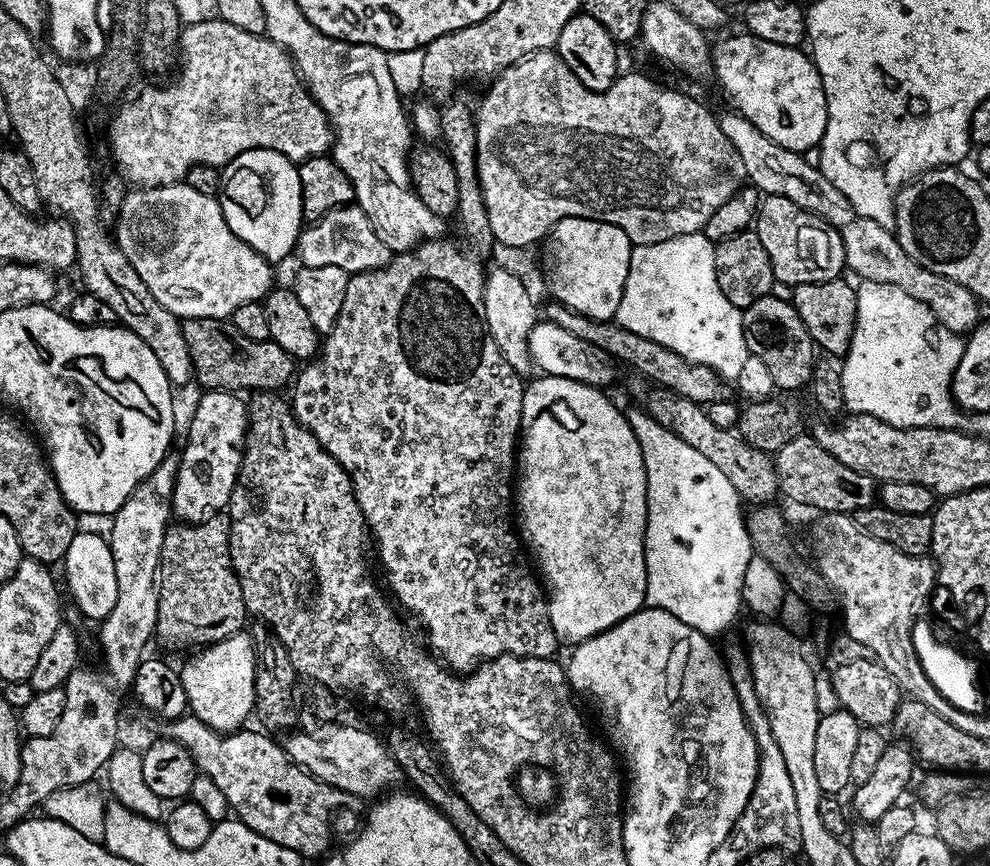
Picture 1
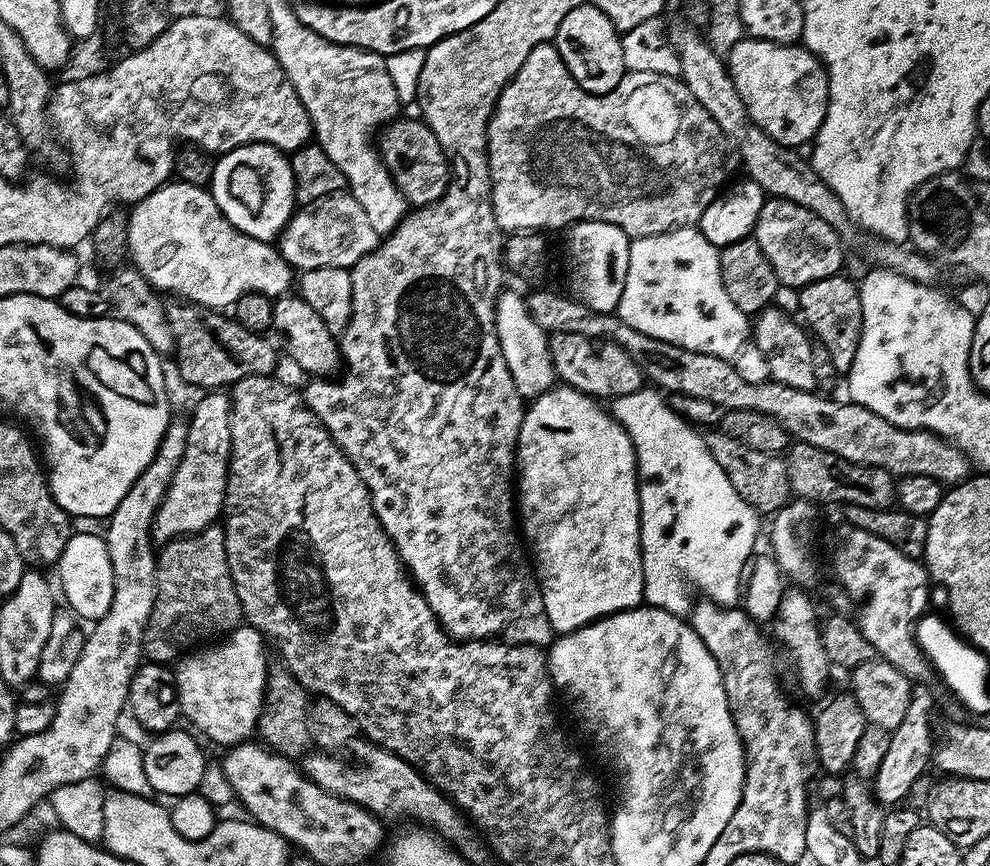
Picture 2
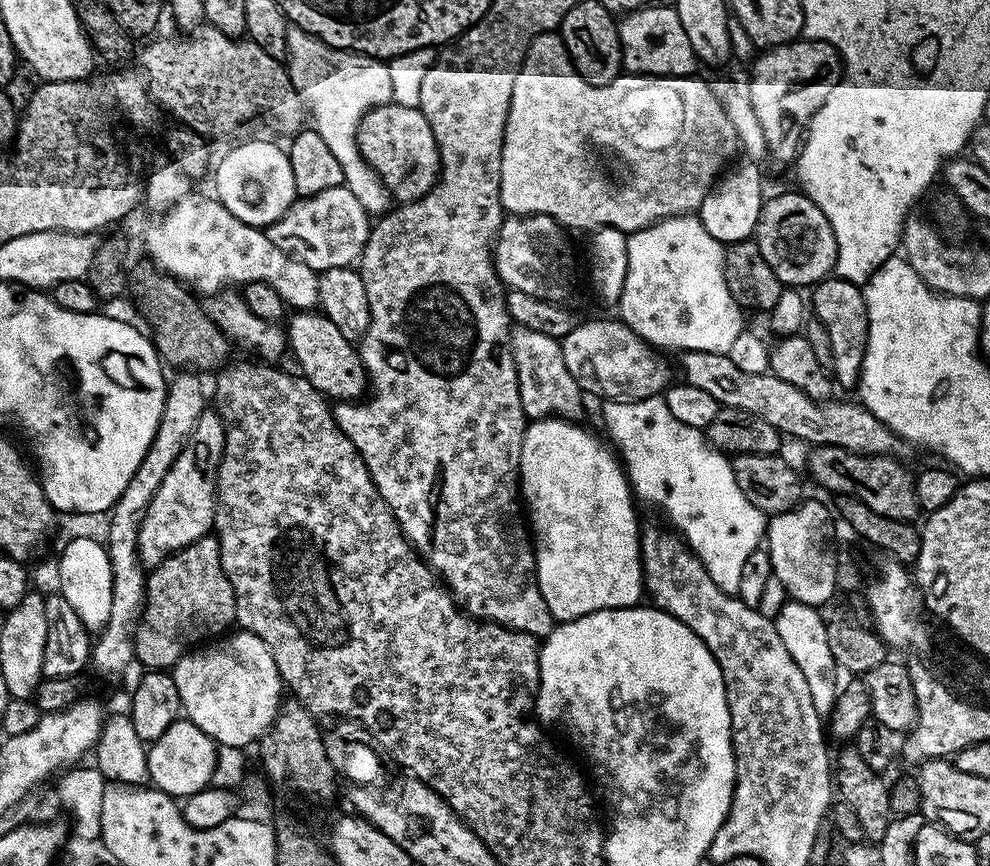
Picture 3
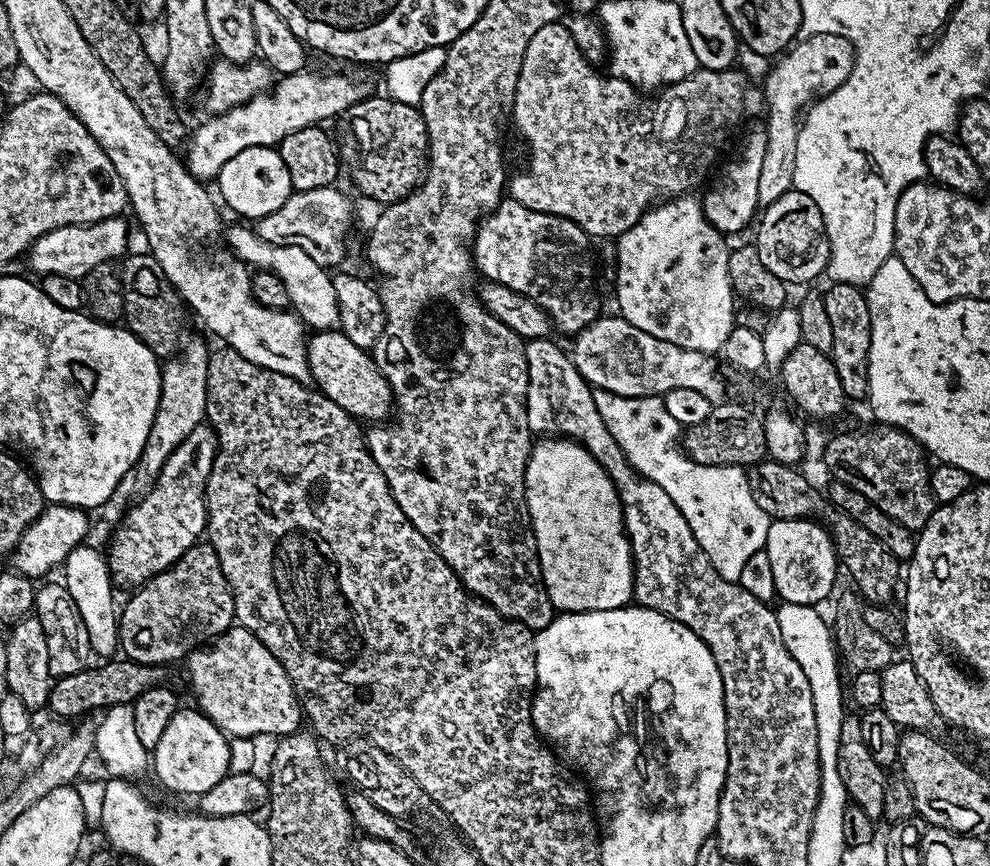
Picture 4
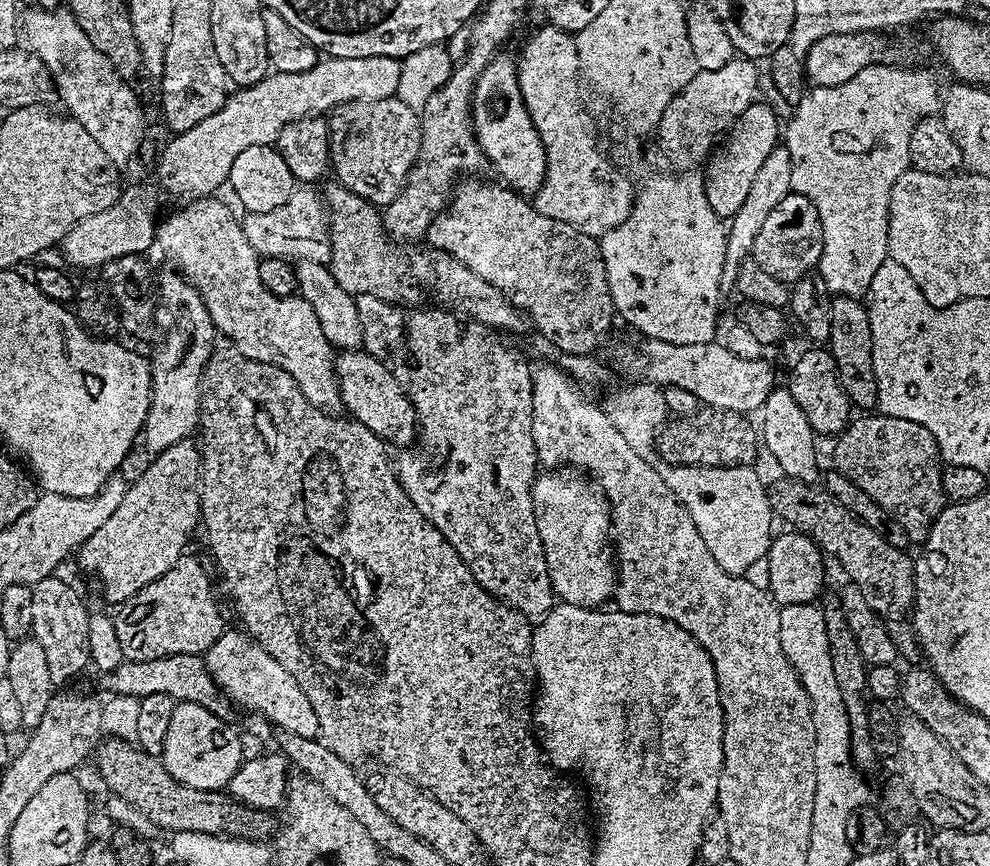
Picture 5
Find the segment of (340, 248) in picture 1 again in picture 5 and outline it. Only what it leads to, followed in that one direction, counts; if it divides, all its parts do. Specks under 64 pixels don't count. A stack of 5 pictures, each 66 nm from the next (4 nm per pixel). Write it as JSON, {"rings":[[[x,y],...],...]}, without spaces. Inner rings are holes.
{"rings":[[[312,186],[293,187],[290,198],[274,210],[244,212],[242,216],[246,242],[254,246],[257,256],[281,256],[283,260],[309,260],[328,264],[332,258],[328,213],[321,193]]]}

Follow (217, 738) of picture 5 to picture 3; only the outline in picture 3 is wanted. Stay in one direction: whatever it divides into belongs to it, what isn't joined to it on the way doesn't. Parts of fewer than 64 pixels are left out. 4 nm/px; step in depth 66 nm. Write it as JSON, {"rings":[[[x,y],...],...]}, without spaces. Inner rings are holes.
{"rings":[[[175,720],[162,734],[162,738],[151,741],[148,753],[149,781],[167,796],[187,798],[202,791],[212,783],[215,770],[217,743],[207,736],[191,720]]]}

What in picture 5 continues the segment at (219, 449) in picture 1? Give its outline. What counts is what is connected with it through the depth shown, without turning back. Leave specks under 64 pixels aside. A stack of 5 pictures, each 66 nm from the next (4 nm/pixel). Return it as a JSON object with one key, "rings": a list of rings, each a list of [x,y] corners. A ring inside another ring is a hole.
{"rings":[[[191,439],[170,446],[165,452],[157,452],[151,457],[152,465],[129,486],[120,500],[120,505],[112,508],[110,518],[101,529],[95,530],[90,538],[86,538],[78,549],[80,564],[88,572],[93,572],[104,583],[104,596],[119,606],[129,600],[142,586],[154,582],[166,570],[174,566],[174,562],[185,555],[188,535],[198,528],[200,515],[200,464],[201,449]]]}

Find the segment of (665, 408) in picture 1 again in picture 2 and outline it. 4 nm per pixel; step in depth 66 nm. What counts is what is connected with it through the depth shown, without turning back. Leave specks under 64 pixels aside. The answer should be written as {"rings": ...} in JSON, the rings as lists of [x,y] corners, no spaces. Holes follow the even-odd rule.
{"rings":[[[719,430],[705,431],[703,437],[714,462],[718,462],[726,478],[730,478],[730,486],[734,486],[734,490],[738,490],[738,494],[742,494],[744,501],[755,508],[757,513],[775,514],[788,503],[793,491],[788,477],[788,461],[783,455],[750,450],[750,446],[730,438]]]}

